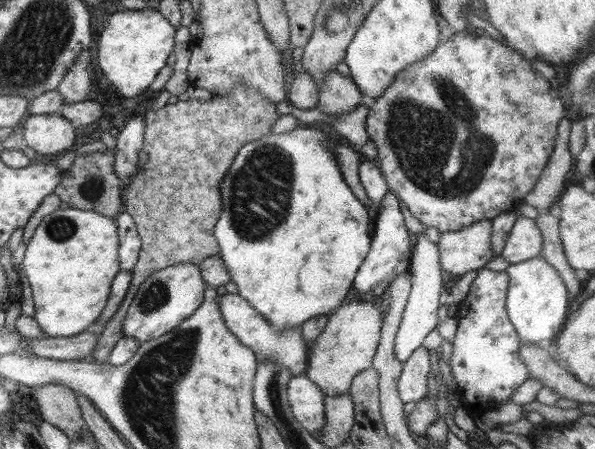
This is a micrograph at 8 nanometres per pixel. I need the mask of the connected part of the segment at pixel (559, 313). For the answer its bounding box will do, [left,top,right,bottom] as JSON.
[505,256,571,347]

